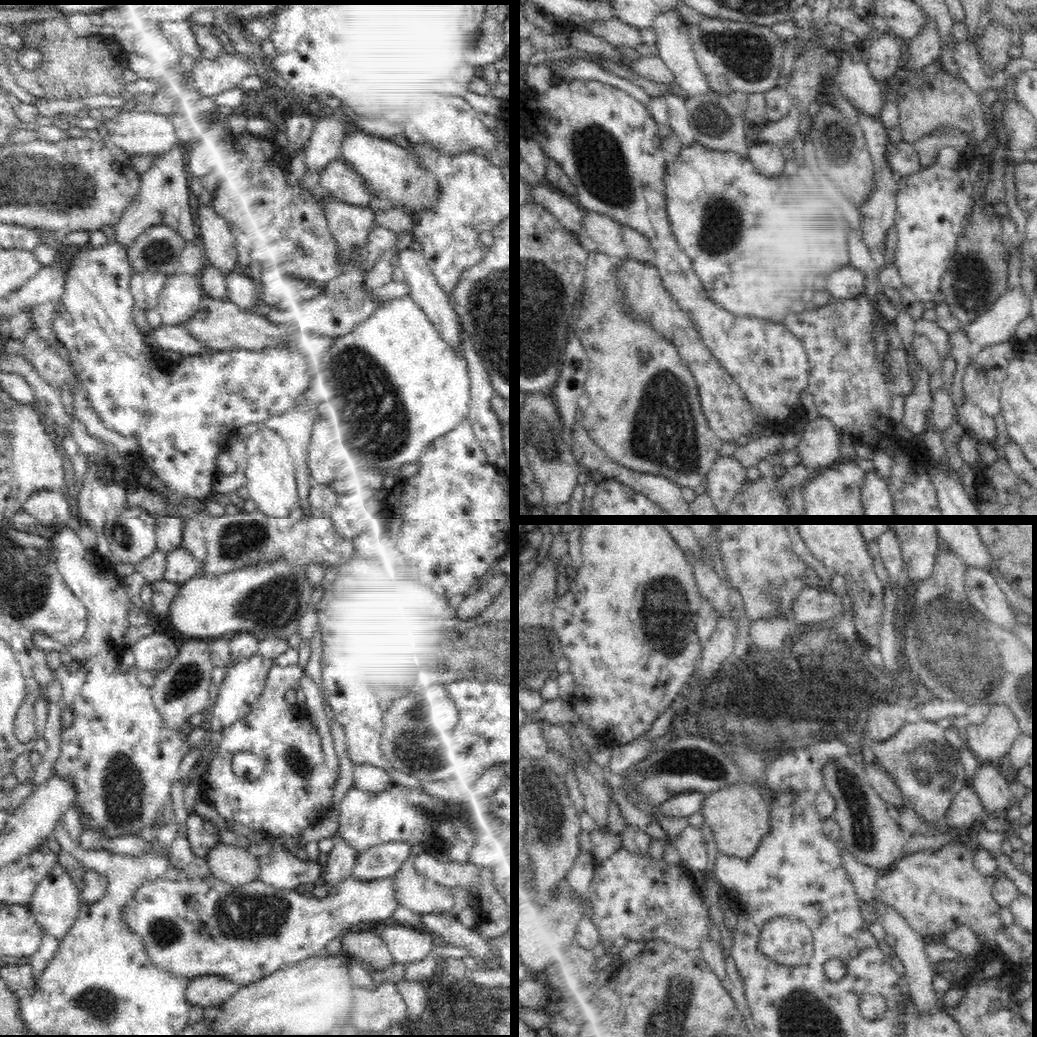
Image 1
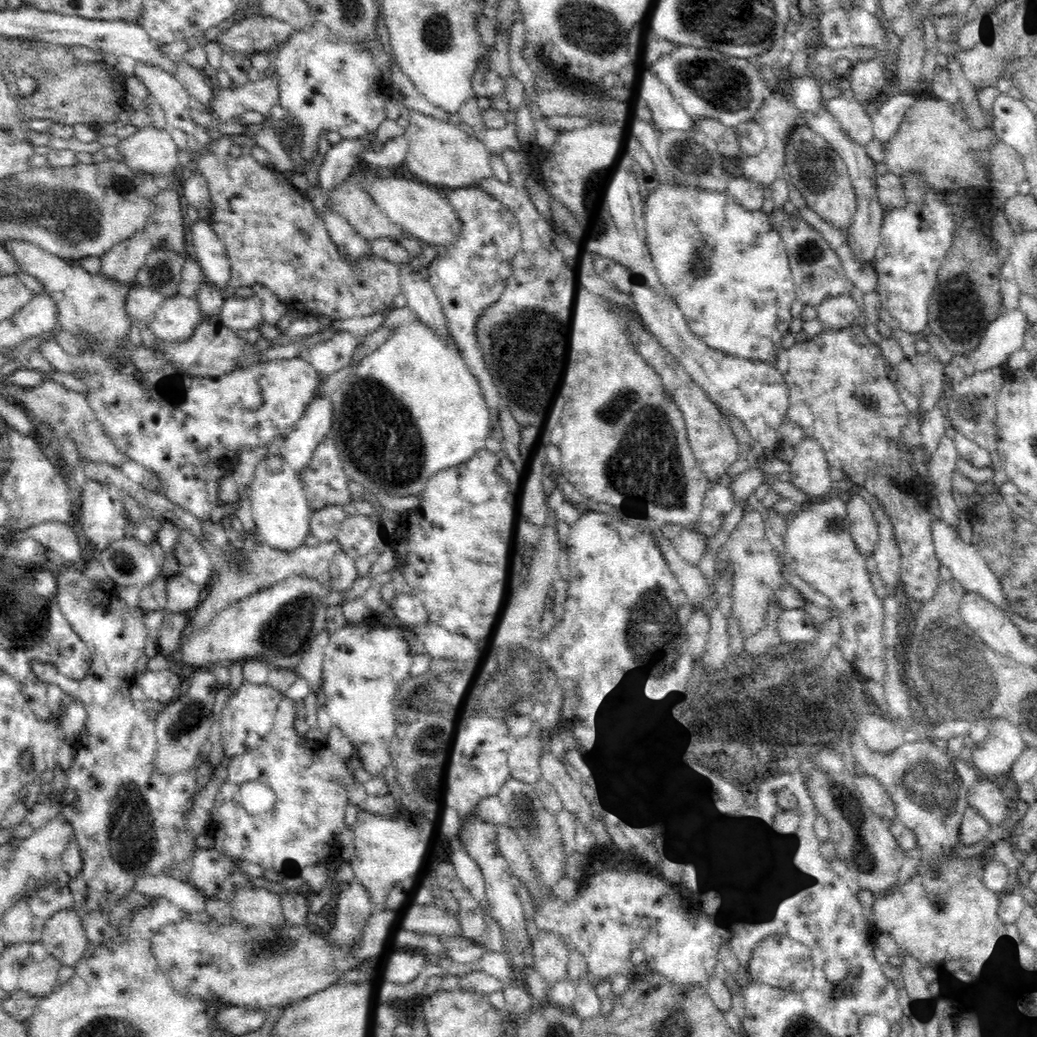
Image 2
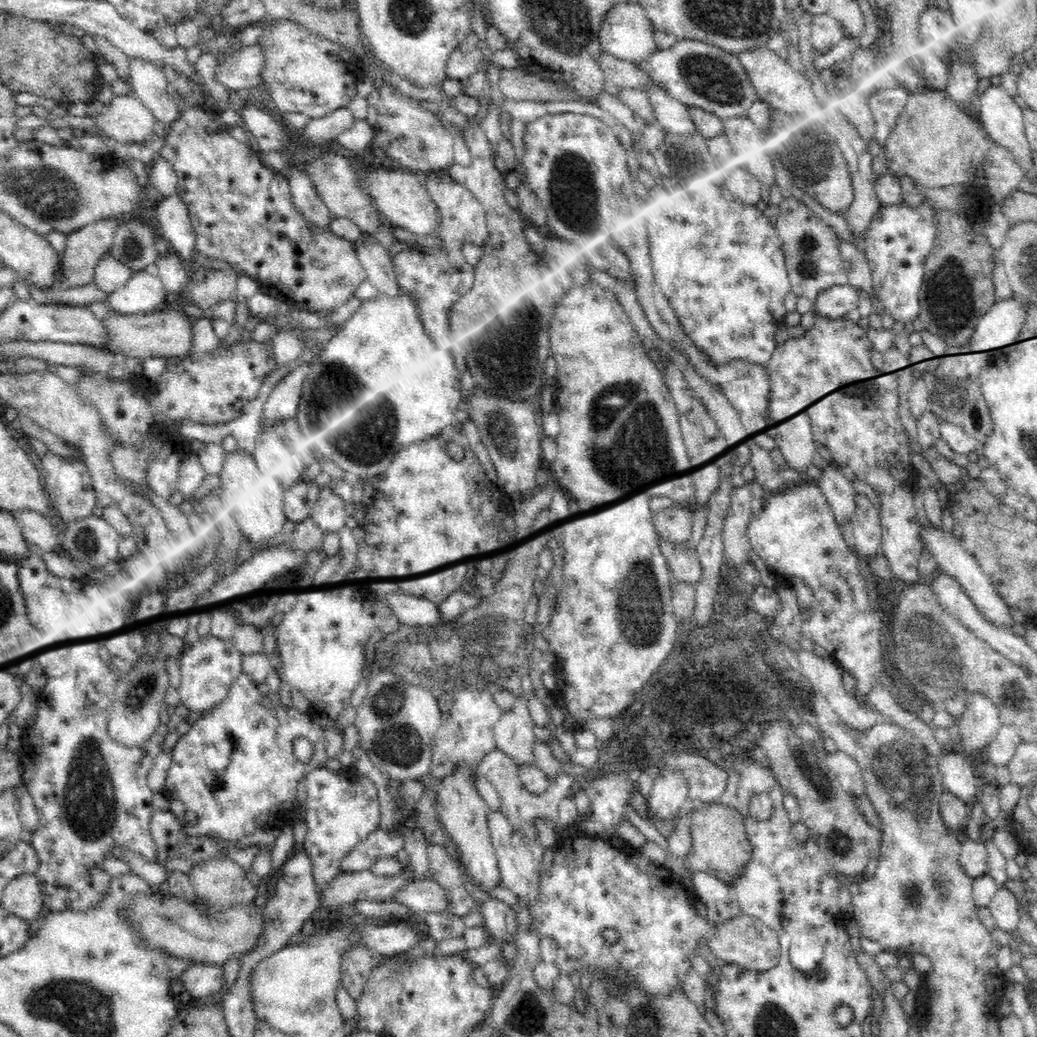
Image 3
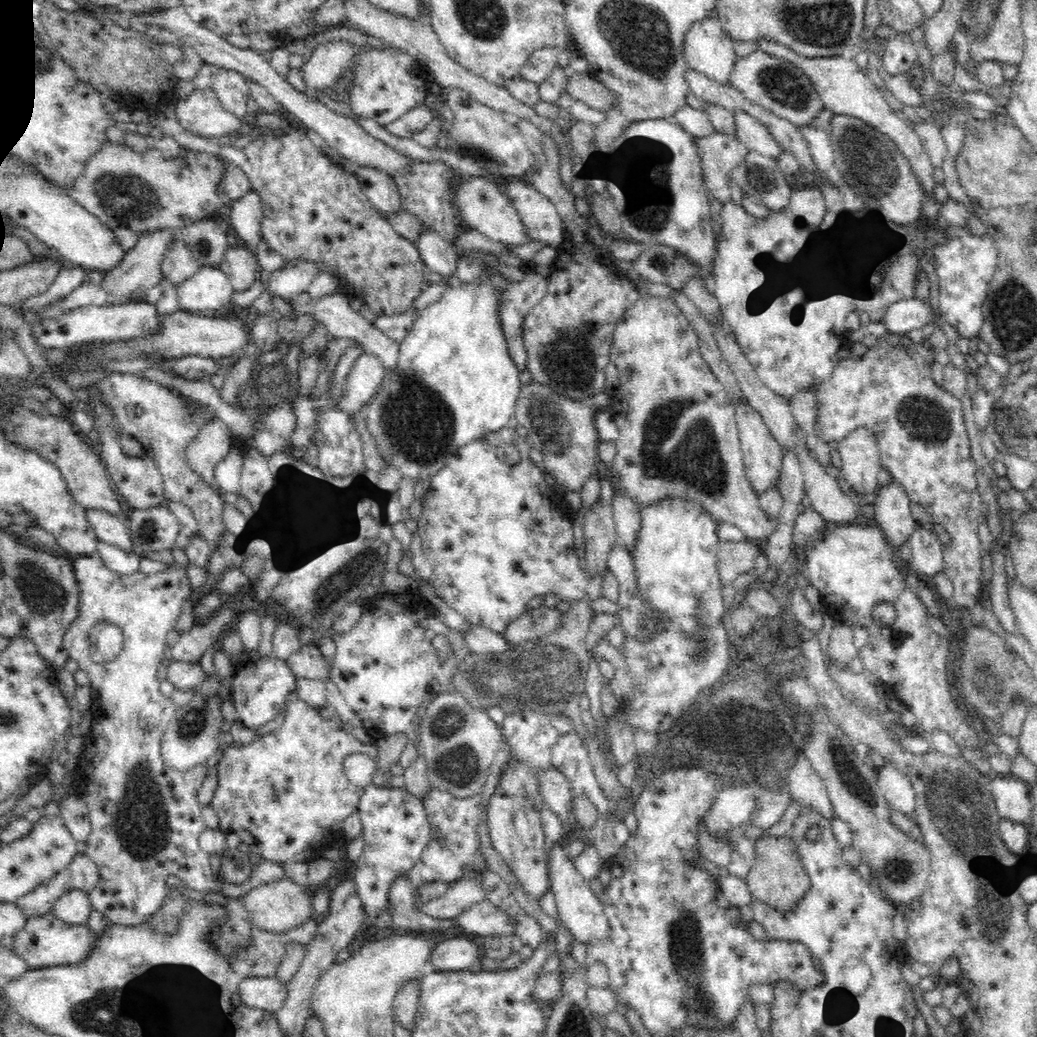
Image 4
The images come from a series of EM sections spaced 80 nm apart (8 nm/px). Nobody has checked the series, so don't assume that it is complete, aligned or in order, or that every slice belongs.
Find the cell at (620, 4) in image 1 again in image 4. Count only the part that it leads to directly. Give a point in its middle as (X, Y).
(707, 48)

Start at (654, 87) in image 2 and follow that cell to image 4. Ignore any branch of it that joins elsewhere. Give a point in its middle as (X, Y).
(750, 131)

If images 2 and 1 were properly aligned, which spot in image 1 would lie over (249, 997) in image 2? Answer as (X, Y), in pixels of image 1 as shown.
(232, 965)

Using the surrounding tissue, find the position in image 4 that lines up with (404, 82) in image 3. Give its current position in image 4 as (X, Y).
(477, 86)

